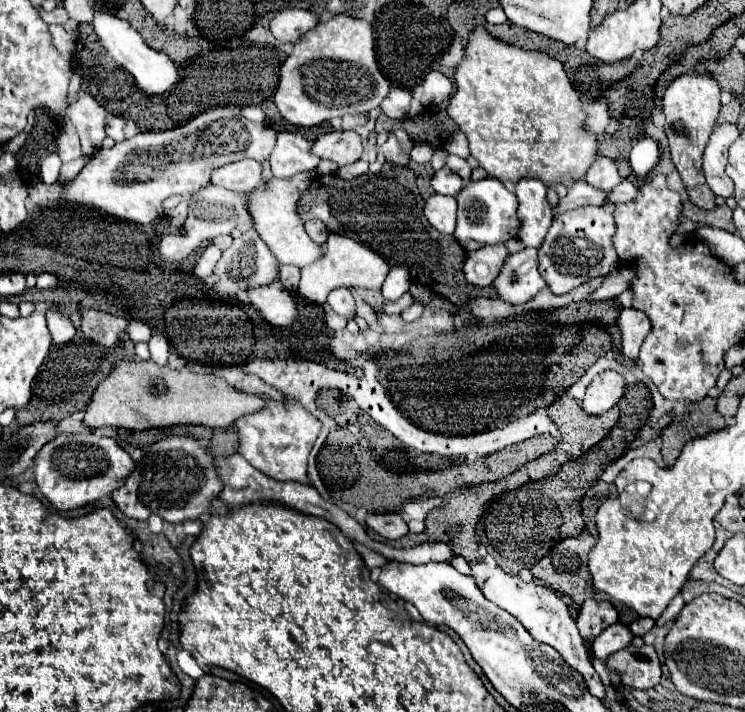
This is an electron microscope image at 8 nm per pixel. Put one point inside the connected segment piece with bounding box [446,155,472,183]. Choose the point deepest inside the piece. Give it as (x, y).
(455, 163)

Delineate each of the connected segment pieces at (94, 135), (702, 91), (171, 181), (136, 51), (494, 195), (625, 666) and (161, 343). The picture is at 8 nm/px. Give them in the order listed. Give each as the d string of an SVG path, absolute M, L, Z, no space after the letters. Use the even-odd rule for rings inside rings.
M80 91L78 99L68 103L66 115L80 135L82 153L94 155L100 149L102 141L106 139L106 131L104 131L106 121L108 121L106 109L102 105L98 105L98 101L92 95Z
M680 75L666 89L666 137L670 143L672 161L682 177L682 183L688 191L688 197L694 205L702 209L716 207L716 195L706 185L702 173L702 153L710 133L714 131L718 113L720 113L720 87L710 75Z
M214 107L210 111L204 111L200 115L196 115L194 119L190 119L186 125L170 129L170 131L162 131L162 133L138 133L136 137L116 143L112 149L100 149L90 163L68 183L64 185L46 185L46 183L38 183L34 187L28 189L28 195L34 203L34 209L44 209L48 205L52 205L58 199L64 199L68 203L78 203L78 205L86 205L92 209L98 209L102 213L110 213L116 215L120 219L126 221L134 221L134 223L152 223L160 213L162 213L162 201L170 195L192 195L198 189L206 187L210 183L210 173L226 163L232 161L240 161L246 157L252 157L260 163L264 163L272 149L274 149L274 141L276 141L276 131L272 127L266 127L262 123L252 123L248 119L244 119L240 115L238 107Z
M94 11L94 31L96 31L102 47L108 51L108 55L122 69L126 69L134 77L134 83L146 95L162 95L162 93L168 93L180 81L178 65L170 57L166 57L164 53L154 51L152 47L148 47L144 43L144 39L140 37L140 33L134 31L128 21L122 21L122 19L118 19L114 15L108 15L104 11Z
M488 177L482 181L470 181L460 191L456 201L458 201L458 225L456 225L454 237L466 251L516 239L520 229L520 219L516 215L518 201L516 201L516 195L510 193L498 179Z
M628 645L622 651L608 657L606 665L610 671L620 673L622 685L632 689L656 687L662 677L658 655L650 645L642 645L642 647Z
M154 333L152 339L150 339L150 353L152 353L152 361L158 363L158 365L166 365L166 359L168 359L168 353L170 353L170 343L164 335L160 333Z

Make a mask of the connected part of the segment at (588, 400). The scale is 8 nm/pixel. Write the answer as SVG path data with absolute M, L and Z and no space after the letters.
M608 369L600 373L584 395L584 411L590 415L602 415L608 409L612 409L624 395L626 381L620 373Z

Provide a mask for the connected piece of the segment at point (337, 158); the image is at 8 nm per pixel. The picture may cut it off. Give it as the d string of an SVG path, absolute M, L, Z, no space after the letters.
M332 131L316 139L312 153L322 159L330 159L338 165L356 163L362 155L362 139L356 131Z

